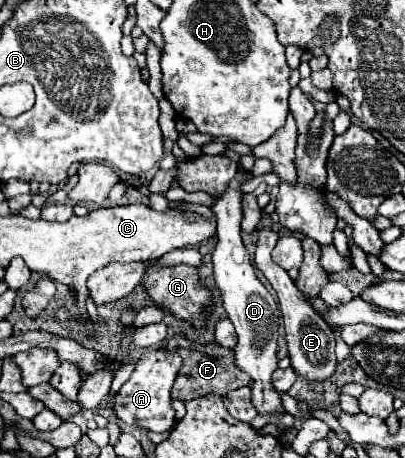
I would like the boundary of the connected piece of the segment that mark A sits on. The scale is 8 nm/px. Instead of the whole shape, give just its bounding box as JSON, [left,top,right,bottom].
[114,347,182,431]

